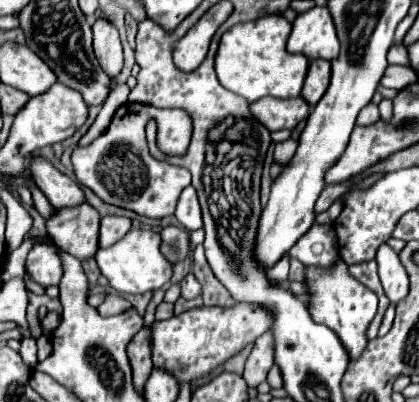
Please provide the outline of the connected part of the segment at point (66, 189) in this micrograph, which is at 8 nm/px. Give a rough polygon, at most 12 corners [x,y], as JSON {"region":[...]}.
{"region":[[43,158],[31,172],[53,208],[77,208],[85,194],[77,182]]}

